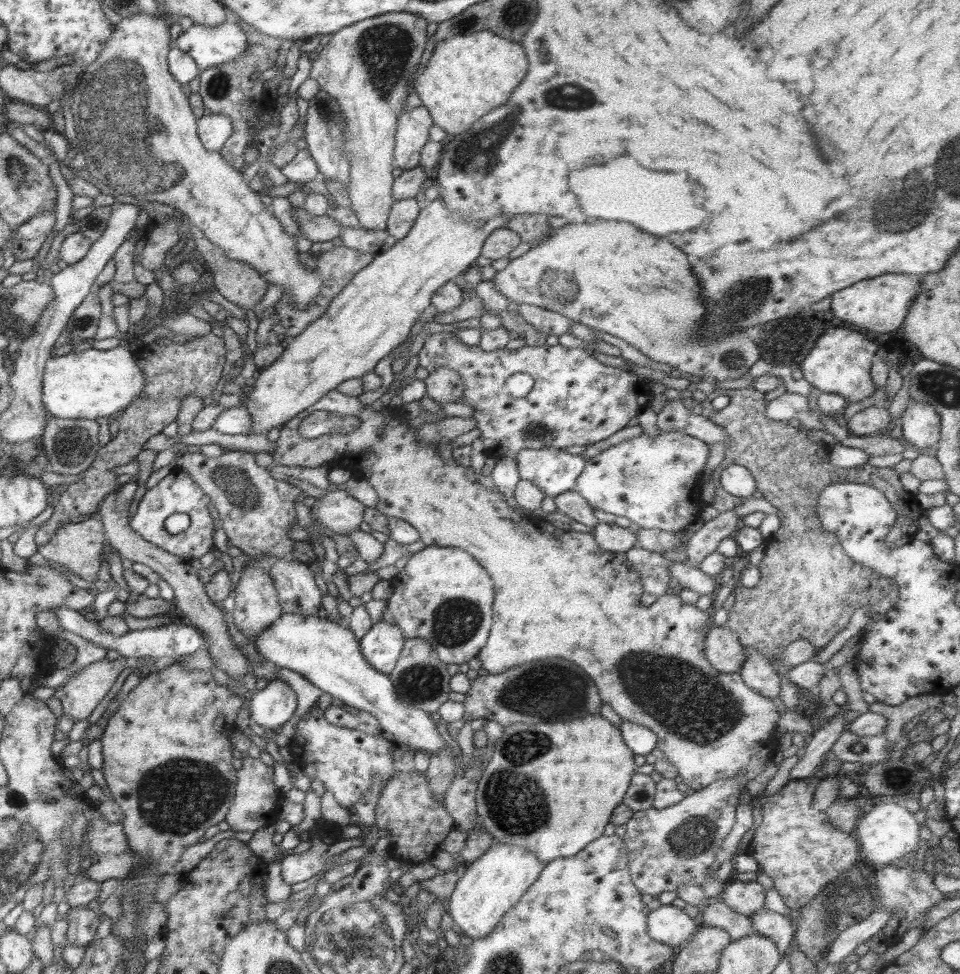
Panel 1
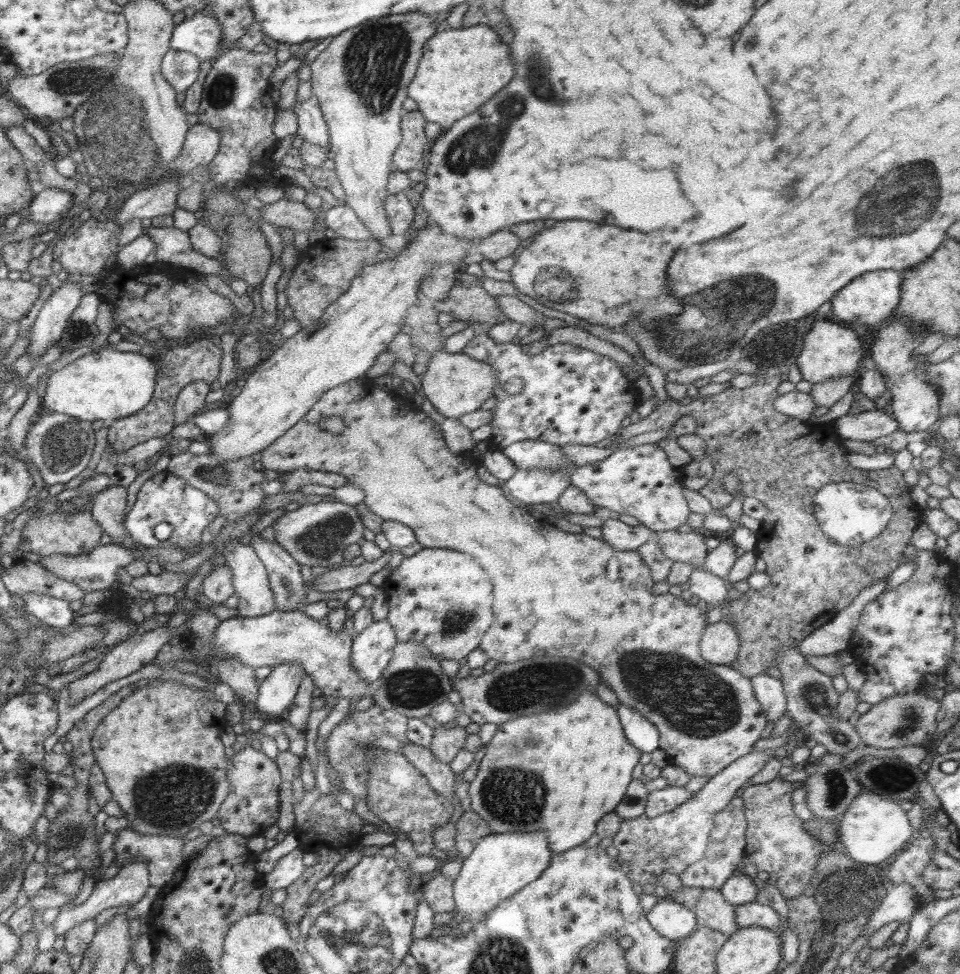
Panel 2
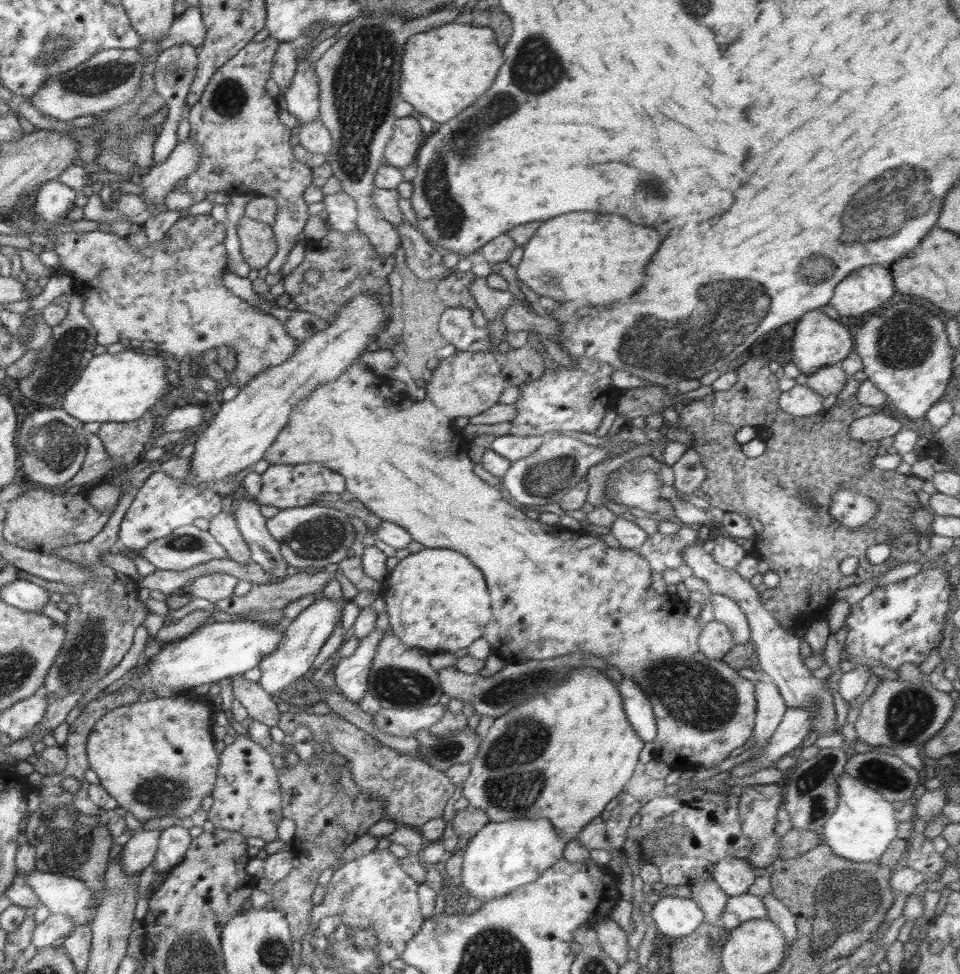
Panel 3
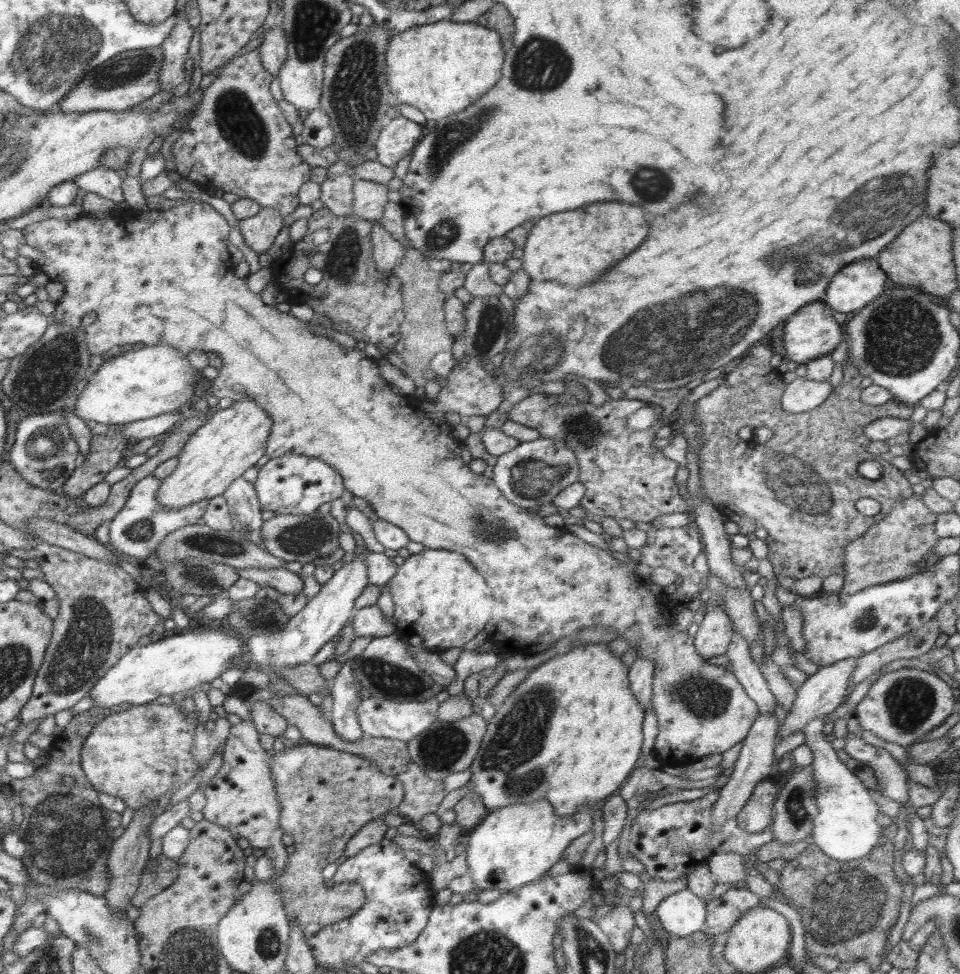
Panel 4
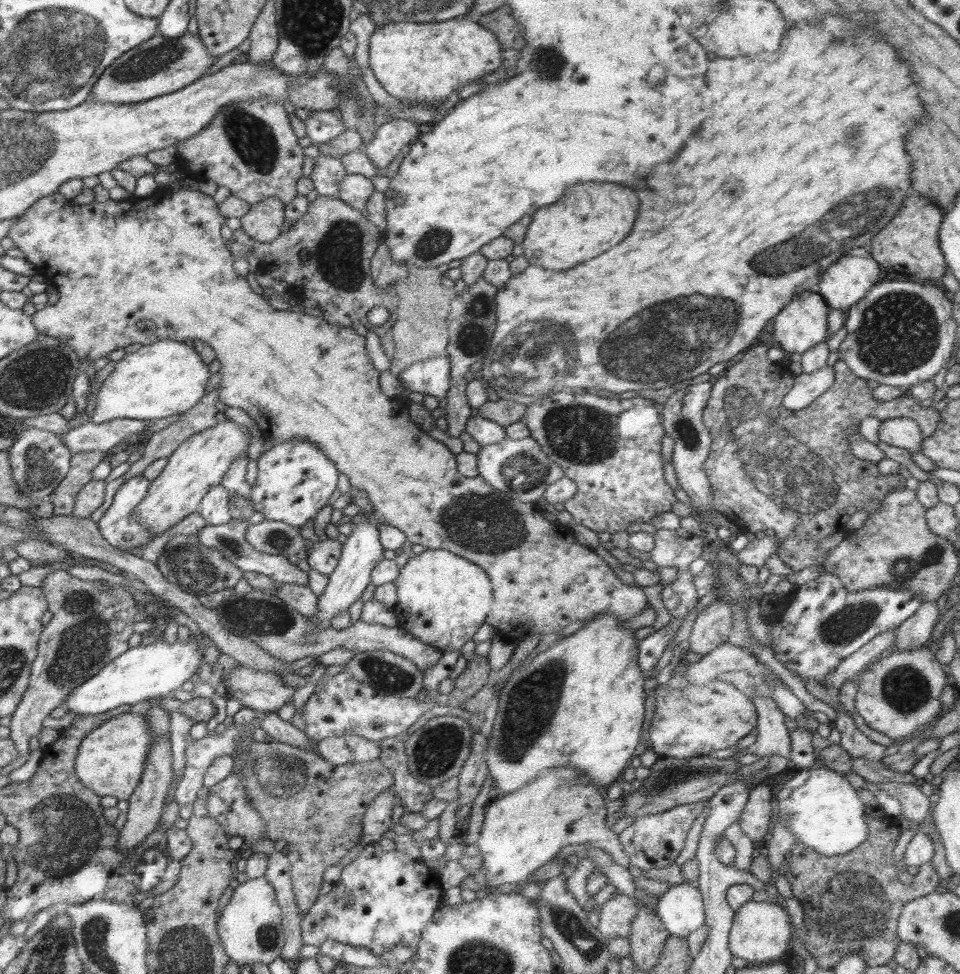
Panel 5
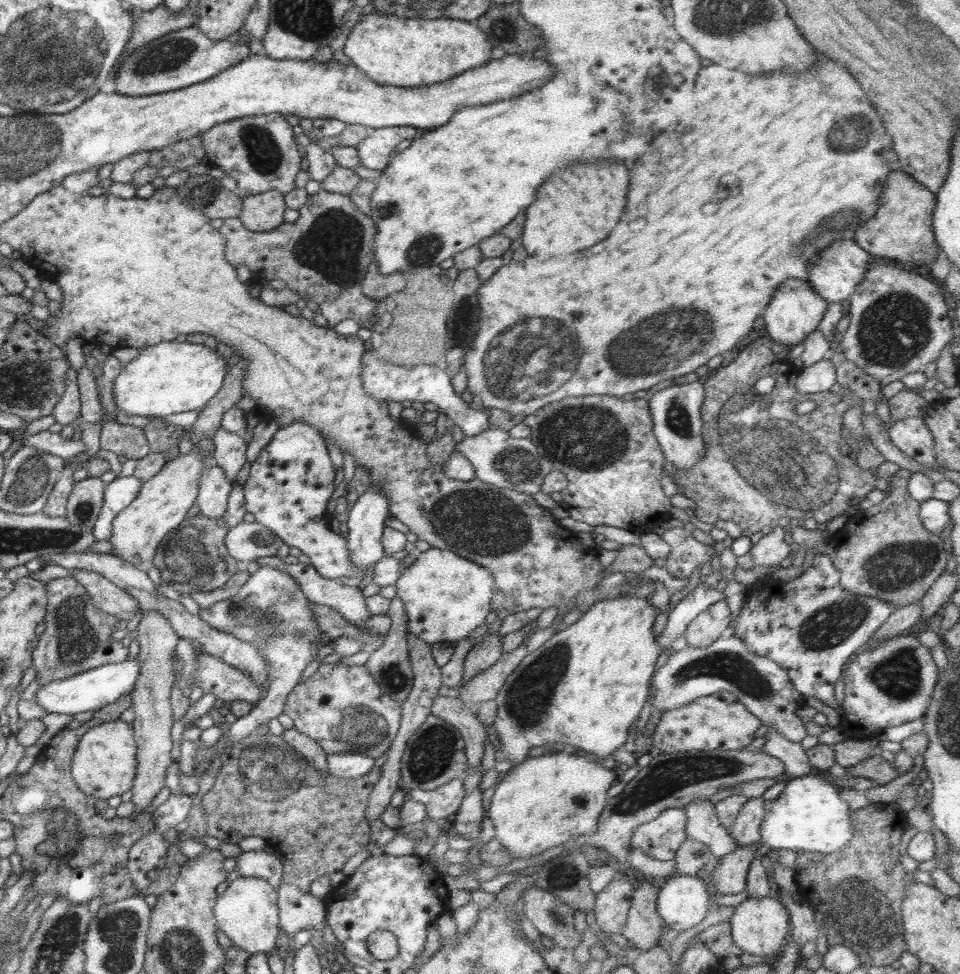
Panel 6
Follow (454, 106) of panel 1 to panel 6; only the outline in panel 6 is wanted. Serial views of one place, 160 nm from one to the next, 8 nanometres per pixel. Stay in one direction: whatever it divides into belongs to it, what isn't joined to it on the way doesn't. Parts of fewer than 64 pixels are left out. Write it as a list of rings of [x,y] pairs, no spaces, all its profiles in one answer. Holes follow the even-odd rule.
[[[373,13],[357,19],[343,50],[374,82],[417,87],[441,83],[465,70],[482,66],[490,60],[491,49],[486,34],[474,22]]]

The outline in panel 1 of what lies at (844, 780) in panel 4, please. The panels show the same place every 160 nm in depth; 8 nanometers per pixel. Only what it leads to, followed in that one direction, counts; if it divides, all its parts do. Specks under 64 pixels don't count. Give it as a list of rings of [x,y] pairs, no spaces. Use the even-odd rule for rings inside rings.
[[[874,801],[867,804],[867,810],[857,820],[854,835],[859,842],[861,857],[866,857],[868,865],[878,868],[914,862],[919,848],[920,828],[921,825],[914,819],[914,815],[898,803]]]

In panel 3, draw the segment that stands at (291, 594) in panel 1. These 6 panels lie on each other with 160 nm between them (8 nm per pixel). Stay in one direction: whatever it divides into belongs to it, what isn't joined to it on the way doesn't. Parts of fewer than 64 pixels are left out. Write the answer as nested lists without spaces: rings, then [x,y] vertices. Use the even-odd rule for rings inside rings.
[[[242,491],[236,496],[234,506],[235,522],[250,549],[251,560],[264,567],[275,578],[273,582],[286,578],[289,564],[280,552],[279,542],[267,530],[267,519],[261,514],[260,504]]]

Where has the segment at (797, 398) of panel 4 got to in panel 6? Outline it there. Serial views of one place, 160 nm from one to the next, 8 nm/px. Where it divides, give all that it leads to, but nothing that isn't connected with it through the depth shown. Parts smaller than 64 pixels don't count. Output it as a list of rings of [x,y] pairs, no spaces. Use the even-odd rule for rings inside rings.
[[[828,357],[801,368],[801,373],[795,381],[798,394],[830,391],[830,388],[837,382],[835,363]]]

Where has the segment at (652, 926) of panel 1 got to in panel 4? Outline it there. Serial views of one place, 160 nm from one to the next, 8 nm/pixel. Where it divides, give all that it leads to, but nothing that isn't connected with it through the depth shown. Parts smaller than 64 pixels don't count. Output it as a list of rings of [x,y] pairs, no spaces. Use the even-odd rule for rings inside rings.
[[[688,889],[664,897],[656,914],[664,930],[676,937],[686,937],[705,929],[706,904]]]

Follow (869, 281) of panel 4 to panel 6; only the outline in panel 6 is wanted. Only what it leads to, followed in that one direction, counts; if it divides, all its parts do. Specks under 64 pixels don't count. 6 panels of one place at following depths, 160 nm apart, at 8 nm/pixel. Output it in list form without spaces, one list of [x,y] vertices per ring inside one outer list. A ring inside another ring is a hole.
[[[836,239],[809,264],[806,282],[828,303],[840,302],[853,294],[872,260],[873,256],[866,249],[860,248],[853,239]]]

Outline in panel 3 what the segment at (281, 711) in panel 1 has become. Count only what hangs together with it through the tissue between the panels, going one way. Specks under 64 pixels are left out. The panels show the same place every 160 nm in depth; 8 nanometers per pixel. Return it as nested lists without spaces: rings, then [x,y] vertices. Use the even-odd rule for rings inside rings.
[[[322,597],[303,609],[295,619],[286,621],[285,631],[283,632],[285,637],[277,644],[274,654],[266,656],[258,667],[261,671],[259,685],[271,697],[284,697],[282,690],[290,686],[298,678],[302,678],[310,670],[320,649],[324,646],[327,638],[330,638],[331,633],[339,623],[344,605],[344,601],[339,603],[338,601]]]

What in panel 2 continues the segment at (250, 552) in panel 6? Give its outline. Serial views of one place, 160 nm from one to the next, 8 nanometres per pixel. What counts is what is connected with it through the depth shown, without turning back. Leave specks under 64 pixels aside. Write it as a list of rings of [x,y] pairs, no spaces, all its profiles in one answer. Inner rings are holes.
[[[320,501],[316,504],[300,505],[298,510],[286,512],[275,520],[274,540],[284,547],[290,556],[306,566],[322,566],[327,570],[343,561],[343,552],[350,544],[358,543],[364,534],[364,524],[352,505],[340,501]]]

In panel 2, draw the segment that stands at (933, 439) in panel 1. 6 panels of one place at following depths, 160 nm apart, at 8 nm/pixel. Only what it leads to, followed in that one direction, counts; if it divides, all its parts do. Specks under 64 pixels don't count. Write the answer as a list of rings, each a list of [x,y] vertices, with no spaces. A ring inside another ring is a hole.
[[[894,320],[886,326],[881,326],[868,352],[875,362],[875,368],[884,377],[887,390],[892,395],[892,402],[890,402],[892,416],[896,416],[898,428],[906,433],[933,429],[939,420],[940,396],[936,392],[936,386],[928,384],[924,377],[924,371],[929,366],[929,362],[925,362],[926,355],[916,355],[915,357],[912,355],[914,349],[922,344],[923,339],[918,332],[912,332],[910,328],[906,328],[906,324]]]

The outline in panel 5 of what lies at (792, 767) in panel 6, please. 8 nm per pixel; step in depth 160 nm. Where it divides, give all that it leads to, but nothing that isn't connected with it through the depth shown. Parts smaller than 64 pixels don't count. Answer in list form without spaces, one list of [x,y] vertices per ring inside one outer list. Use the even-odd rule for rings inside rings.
[[[753,696],[757,710],[758,735],[754,744],[743,748],[732,757],[738,760],[746,754],[760,757],[782,756],[789,759],[791,753],[791,735],[784,725],[785,714],[770,696]]]

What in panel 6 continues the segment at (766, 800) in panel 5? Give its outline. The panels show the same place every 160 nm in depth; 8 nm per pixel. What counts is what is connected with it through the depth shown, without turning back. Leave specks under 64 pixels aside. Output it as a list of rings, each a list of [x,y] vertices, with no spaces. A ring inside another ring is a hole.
[[[760,796],[758,798],[749,798],[737,814],[734,824],[728,831],[740,846],[761,840],[761,824],[765,819],[766,802]]]

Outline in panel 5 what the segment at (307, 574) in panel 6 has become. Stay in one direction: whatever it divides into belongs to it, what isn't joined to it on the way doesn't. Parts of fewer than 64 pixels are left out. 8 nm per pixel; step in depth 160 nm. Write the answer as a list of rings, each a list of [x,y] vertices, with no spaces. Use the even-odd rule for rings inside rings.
[[[230,520],[228,524],[213,526],[207,524],[196,534],[199,541],[208,548],[216,549],[222,553],[234,566],[240,568],[244,572],[257,572],[258,574],[266,574],[275,580],[278,584],[301,584],[308,585],[308,575],[297,567],[294,563],[290,563],[288,558],[282,555],[266,554],[254,547],[246,540],[246,530],[250,524],[244,520]]]

